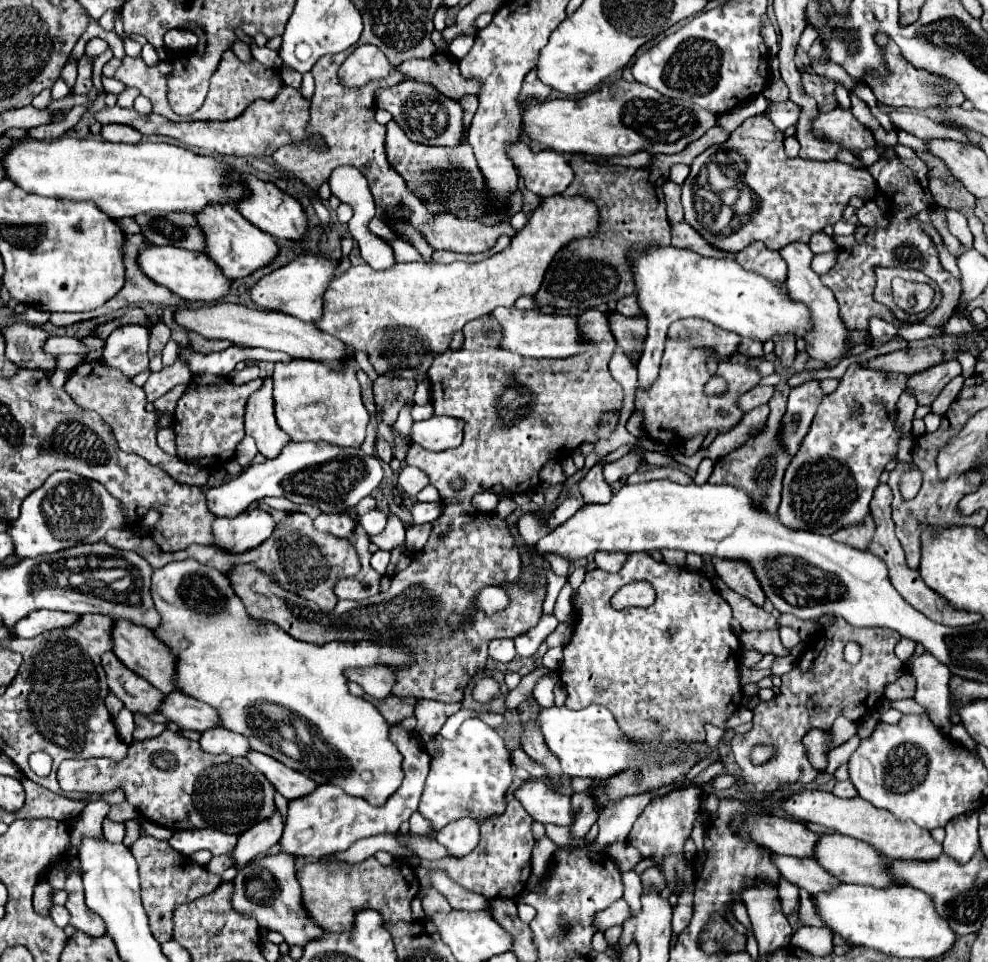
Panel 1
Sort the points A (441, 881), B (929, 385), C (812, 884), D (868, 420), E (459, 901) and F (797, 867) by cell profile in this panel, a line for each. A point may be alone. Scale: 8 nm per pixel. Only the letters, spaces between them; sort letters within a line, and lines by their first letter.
A E
B
C F
D

